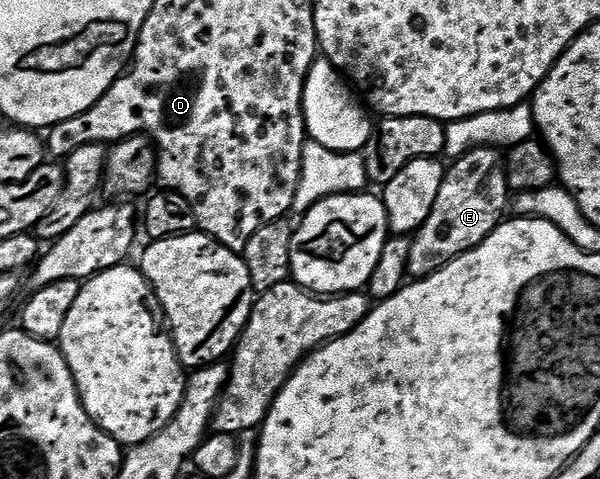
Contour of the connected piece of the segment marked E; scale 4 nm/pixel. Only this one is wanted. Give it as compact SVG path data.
M479 146L477 150L466 152L462 157L455 159L451 165L444 171L442 188L438 188L438 200L434 200L434 208L430 212L430 216L412 238L406 270L413 279L424 278L427 274L438 272L450 260L454 260L466 253L467 250L473 250L478 244L482 244L482 240L486 240L486 236L490 236L490 232L494 232L494 228L500 225L505 217L504 209L507 206L509 209L510 191L504 171L506 162L499 149Z

